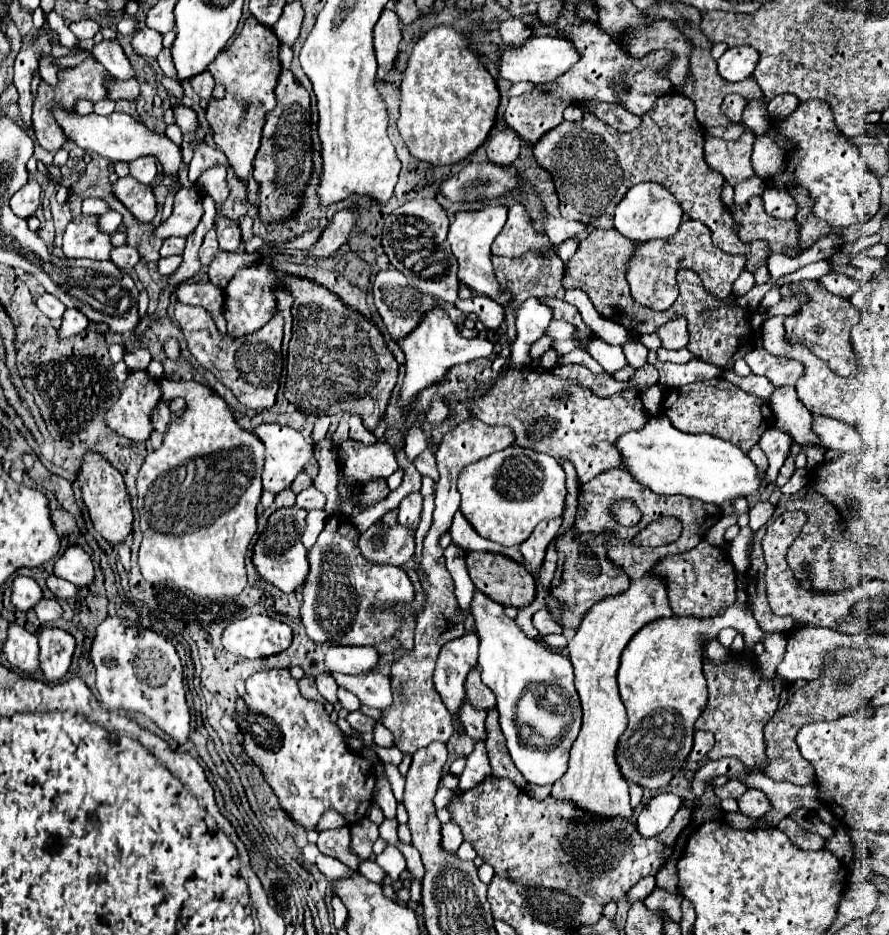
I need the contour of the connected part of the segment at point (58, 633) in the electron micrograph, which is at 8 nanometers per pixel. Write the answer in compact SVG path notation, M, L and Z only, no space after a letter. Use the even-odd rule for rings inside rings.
M43 627L39 633L39 661L47 681L59 681L71 667L75 639L59 627Z

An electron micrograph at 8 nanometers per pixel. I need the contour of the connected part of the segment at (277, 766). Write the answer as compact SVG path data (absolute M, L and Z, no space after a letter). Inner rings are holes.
M271 669L259 671L245 681L245 693L241 695L247 715L243 721L243 713L237 717L239 731L243 733L243 749L253 759L253 763L261 769L263 777L271 785L273 793L279 799L281 809L307 831L317 827L319 817L325 809L339 811L349 823L357 823L365 817L367 809L373 803L373 787L375 787L375 769L357 753L347 749L343 743L341 729L329 719L323 703L309 701L301 695L297 687L297 679L291 677L289 669ZM275 707L289 707L275 713Z

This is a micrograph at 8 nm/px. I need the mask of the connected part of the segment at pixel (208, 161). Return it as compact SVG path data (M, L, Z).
M201 125L197 128L197 137L200 140L200 145L194 150L195 153L188 167L188 177L193 183L196 183L204 171L216 164L221 164L226 168L230 168L228 160L223 152L203 142L205 133Z

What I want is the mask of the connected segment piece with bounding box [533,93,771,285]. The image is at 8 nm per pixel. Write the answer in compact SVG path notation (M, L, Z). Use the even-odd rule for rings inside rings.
M681 93L663 95L641 117L641 123L649 123L649 127L639 125L629 133L617 133L591 111L585 111L581 121L565 121L539 139L537 147L533 147L533 155L537 165L545 169L555 183L555 193L561 201L561 217L611 229L613 211L623 195L641 181L653 181L673 193L689 219L701 221L709 227L715 247L731 255L747 255L745 269L755 275L755 285L767 283L767 257L771 251L761 241L743 243L737 237L735 221L721 201L725 179L705 163L705 133L703 125L695 119L691 99ZM591 201L605 201L605 209L591 207Z

